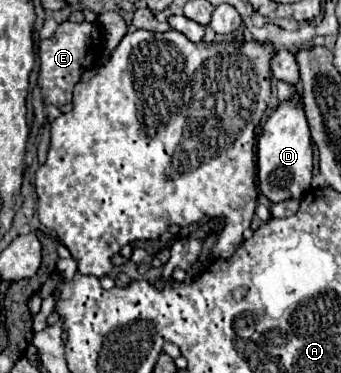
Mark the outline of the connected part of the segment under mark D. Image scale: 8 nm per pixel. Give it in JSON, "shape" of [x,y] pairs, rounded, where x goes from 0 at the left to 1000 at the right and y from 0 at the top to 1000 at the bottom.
{"shape":[[[821,276],[821,287],[792,308],[757,367],[757,507],[798,544],[839,534],[886,534],[909,507],[915,485],[915,373],[903,351],[903,324],[891,292],[862,276]]]}

